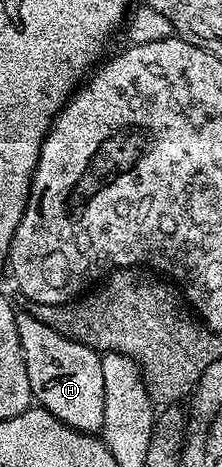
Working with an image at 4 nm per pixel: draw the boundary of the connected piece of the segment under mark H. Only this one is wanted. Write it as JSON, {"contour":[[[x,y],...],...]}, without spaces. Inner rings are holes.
{"contour":[[[27,314],[17,315],[16,325],[26,362],[26,374],[30,378],[30,390],[35,403],[45,408],[50,414],[54,414],[54,418],[58,418],[65,426],[76,432],[99,433],[104,427],[104,383],[102,382],[102,362],[98,353],[76,340],[68,340],[62,334],[58,334],[58,330],[50,330],[50,326],[38,322]]]}

